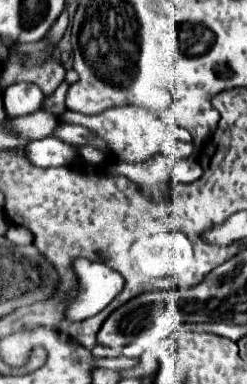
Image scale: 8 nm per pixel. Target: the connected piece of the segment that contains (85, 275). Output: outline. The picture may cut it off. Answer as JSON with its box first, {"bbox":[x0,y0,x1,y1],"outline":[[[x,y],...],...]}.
{"bbox":[66,259,124,321],"outline":[[[76,259],[74,271],[78,275],[80,293],[76,301],[66,309],[66,317],[72,321],[84,321],[100,313],[124,287],[122,275],[104,263]]]}

